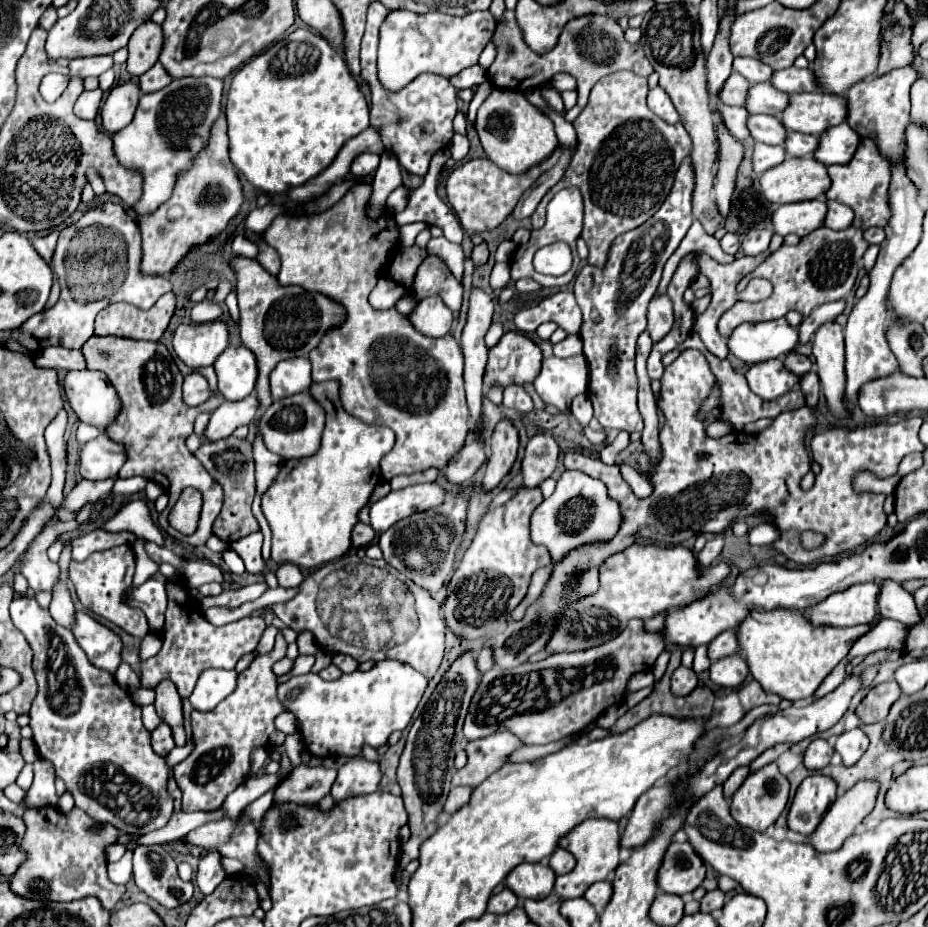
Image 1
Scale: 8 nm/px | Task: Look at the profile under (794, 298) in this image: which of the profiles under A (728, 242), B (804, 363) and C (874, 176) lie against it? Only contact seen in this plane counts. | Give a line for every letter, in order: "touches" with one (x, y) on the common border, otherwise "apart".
A: apart
B: apart
C: touches (857, 227)

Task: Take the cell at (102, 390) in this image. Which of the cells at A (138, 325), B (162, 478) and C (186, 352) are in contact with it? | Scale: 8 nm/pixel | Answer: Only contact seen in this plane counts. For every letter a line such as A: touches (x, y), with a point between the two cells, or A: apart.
A: apart
B: touches (115, 392)
C: apart

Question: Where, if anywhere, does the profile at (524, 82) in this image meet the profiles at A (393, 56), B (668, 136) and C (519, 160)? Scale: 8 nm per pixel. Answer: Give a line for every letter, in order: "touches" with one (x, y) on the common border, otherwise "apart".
A: touches (493, 31)
B: touches (602, 78)
C: touches (508, 88)

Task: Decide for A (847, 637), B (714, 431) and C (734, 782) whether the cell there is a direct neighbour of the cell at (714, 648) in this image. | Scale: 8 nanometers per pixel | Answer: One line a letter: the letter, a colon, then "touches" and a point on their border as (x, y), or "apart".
A: touches (737, 640)
B: apart
C: apart

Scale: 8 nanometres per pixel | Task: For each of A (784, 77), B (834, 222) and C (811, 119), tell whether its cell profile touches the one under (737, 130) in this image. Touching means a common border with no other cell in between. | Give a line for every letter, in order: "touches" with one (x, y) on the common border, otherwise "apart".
A: apart
B: apart
C: apart

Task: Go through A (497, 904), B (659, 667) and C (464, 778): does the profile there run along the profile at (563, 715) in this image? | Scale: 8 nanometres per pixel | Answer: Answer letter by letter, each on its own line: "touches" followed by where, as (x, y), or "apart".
A: apart
B: touches (657, 658)
C: touches (499, 730)

